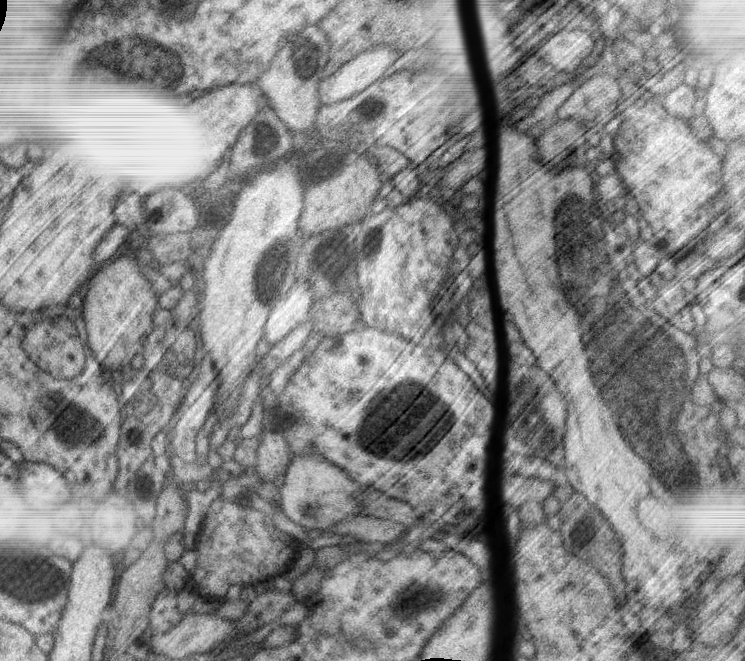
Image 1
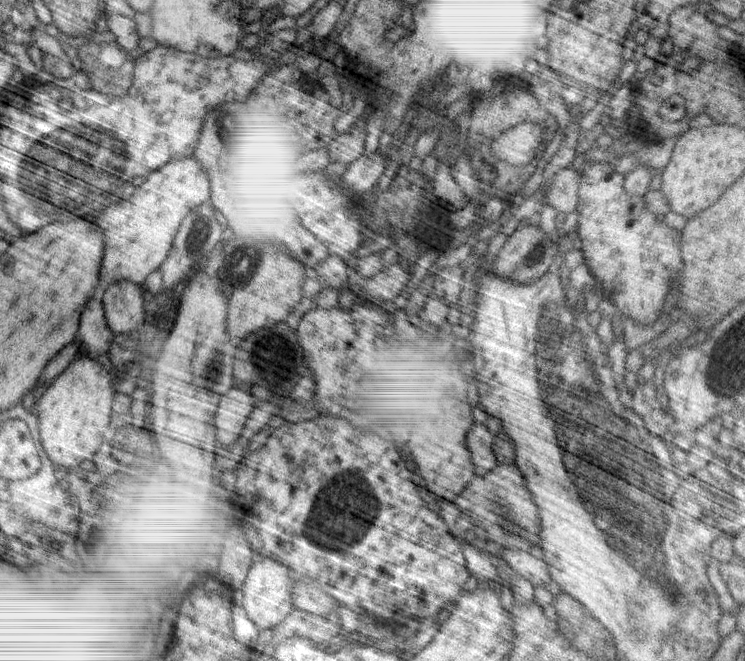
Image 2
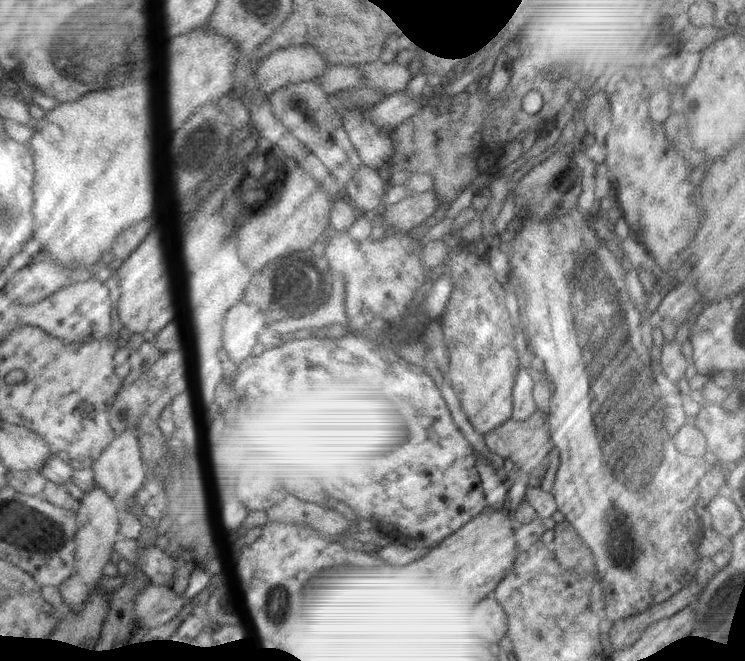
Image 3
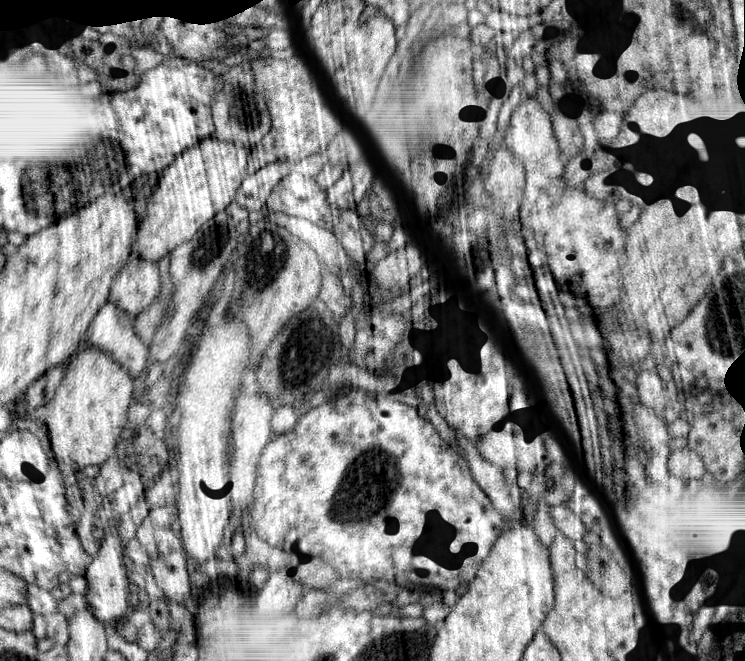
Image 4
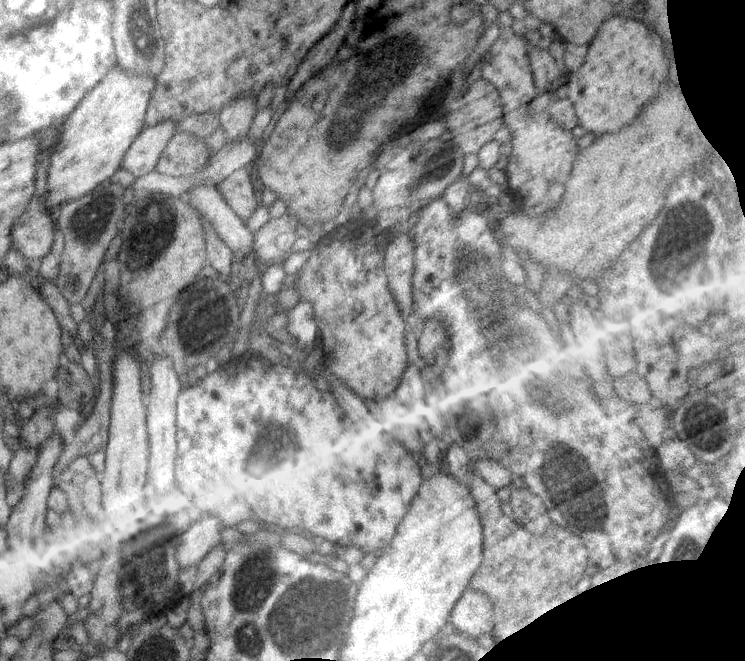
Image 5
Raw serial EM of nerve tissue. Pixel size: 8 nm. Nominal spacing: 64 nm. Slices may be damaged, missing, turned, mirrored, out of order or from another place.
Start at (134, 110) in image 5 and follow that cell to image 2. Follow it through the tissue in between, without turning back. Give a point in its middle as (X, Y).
(138, 235)

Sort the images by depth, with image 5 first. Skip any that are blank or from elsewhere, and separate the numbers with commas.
5, 4, 3, 2, 1

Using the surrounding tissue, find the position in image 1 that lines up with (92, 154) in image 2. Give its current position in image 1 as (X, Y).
(143, 67)

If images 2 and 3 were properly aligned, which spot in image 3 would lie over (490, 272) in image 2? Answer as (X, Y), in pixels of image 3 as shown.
(524, 191)

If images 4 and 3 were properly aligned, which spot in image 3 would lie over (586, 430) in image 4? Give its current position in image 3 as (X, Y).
(615, 403)

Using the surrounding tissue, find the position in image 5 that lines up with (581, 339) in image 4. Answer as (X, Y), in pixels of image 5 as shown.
(516, 255)

